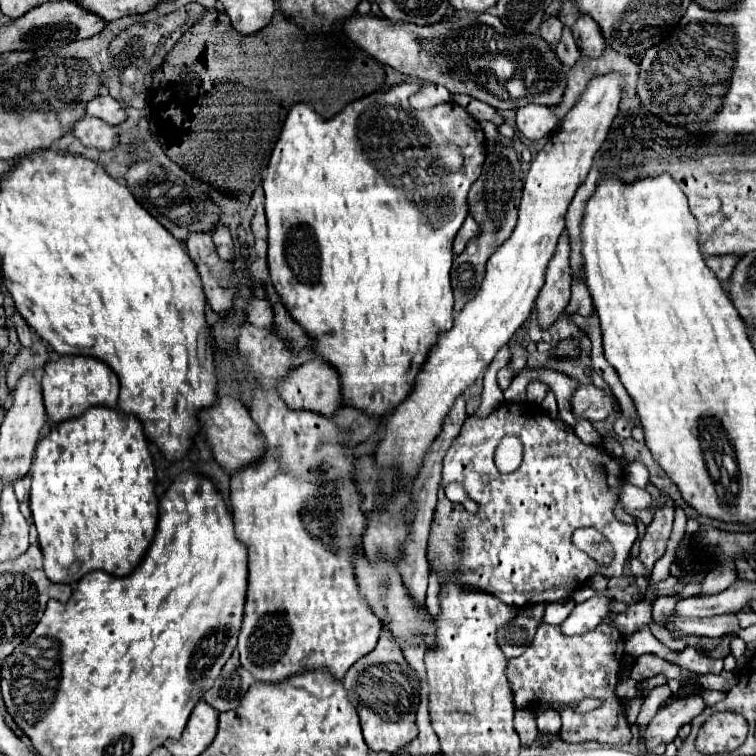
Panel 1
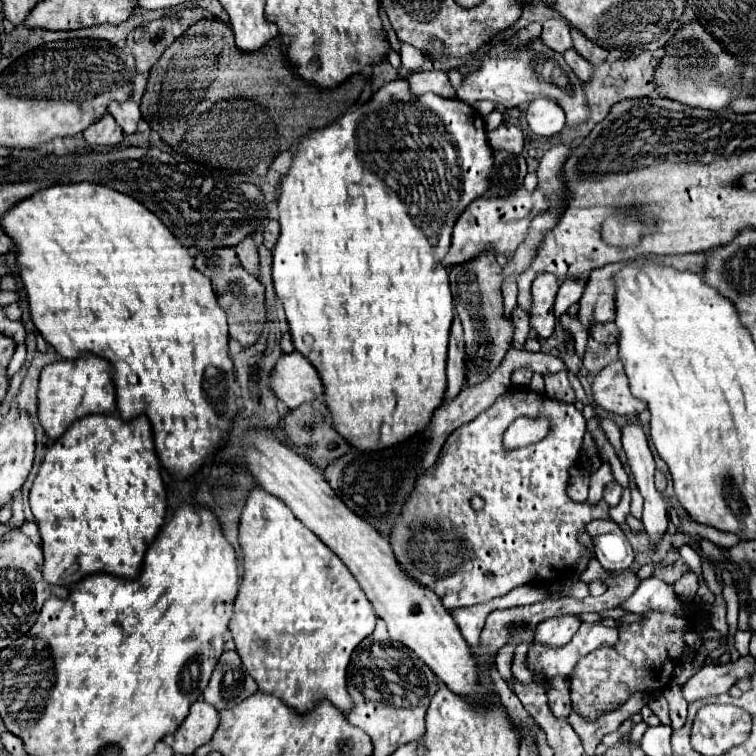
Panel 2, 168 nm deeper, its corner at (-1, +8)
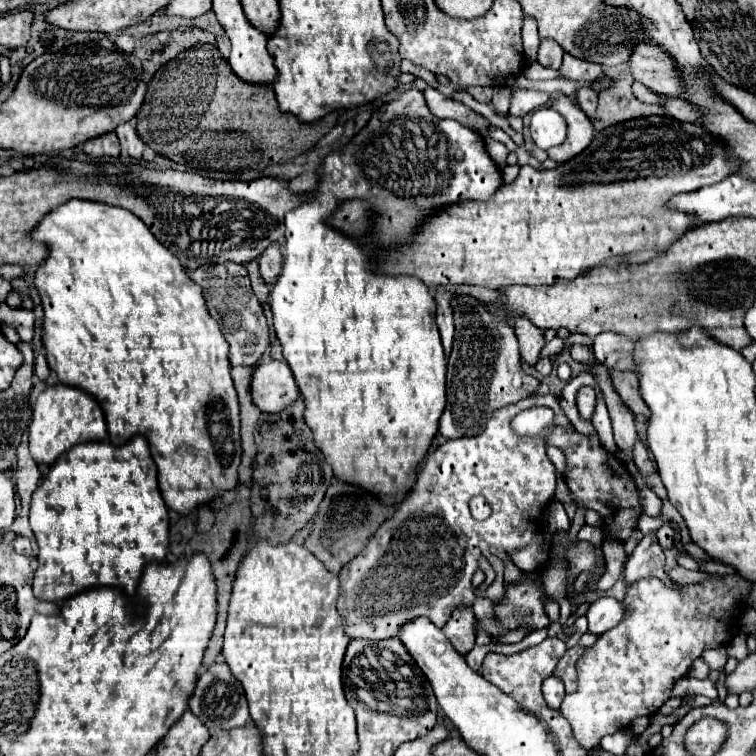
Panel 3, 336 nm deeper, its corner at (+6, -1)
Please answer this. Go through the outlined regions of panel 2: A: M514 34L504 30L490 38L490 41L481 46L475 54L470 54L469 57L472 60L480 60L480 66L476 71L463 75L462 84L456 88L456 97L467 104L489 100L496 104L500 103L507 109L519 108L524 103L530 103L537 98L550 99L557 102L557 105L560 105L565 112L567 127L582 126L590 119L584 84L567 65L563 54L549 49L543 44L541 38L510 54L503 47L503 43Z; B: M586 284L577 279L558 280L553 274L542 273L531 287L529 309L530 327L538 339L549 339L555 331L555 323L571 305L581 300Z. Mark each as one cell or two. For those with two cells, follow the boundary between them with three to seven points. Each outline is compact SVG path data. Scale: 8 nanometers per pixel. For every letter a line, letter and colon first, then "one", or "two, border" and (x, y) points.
A: one
B: two, border (561, 281), (553, 302), (553, 314), (556, 320)

